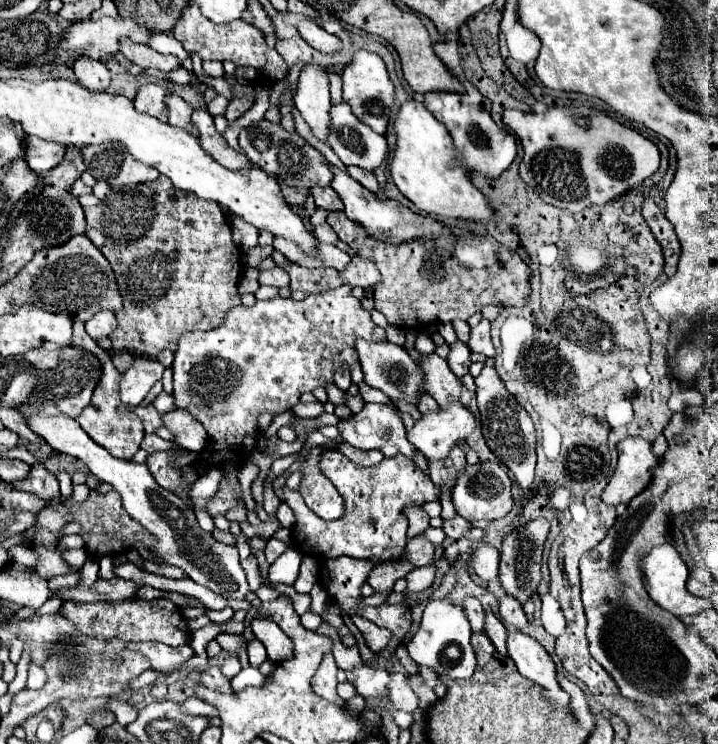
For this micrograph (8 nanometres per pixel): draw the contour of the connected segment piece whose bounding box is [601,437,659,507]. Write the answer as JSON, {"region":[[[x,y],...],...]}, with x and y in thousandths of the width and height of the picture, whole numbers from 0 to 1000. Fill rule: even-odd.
{"region":[[[873,587],[859,598],[862,622],[843,655],[837,671],[840,676],[859,681],[873,679],[884,665],[890,665],[907,647],[907,630],[915,625],[915,612],[907,598],[893,587]]]}

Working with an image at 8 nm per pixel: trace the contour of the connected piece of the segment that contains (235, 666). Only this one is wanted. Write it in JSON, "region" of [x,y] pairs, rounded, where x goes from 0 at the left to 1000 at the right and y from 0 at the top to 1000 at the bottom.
{"region":[[[325,880],[325,883],[319,883],[319,886],[313,886],[311,891],[308,891],[308,902],[311,902],[311,907],[322,915],[330,905],[333,905],[333,899],[336,899],[336,894],[333,894],[333,886]]]}

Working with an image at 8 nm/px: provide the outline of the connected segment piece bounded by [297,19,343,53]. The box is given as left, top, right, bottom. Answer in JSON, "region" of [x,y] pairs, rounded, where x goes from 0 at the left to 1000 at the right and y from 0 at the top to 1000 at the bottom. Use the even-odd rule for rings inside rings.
{"region":[[[433,26],[419,28],[414,36],[416,36],[419,50],[422,50],[433,63],[439,63],[439,66],[447,69],[447,71],[469,71],[469,69],[475,69],[475,63],[478,63],[478,58],[475,58],[472,50],[455,44],[450,36],[444,36],[444,34],[442,34],[439,28],[433,28]]]}

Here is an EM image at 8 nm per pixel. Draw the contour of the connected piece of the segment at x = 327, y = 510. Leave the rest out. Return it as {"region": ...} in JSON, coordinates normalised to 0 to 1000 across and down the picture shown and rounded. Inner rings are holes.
{"region":[[[436,601],[428,609],[411,612],[411,620],[419,620],[419,633],[422,633],[416,663],[422,665],[428,681],[439,692],[444,692],[447,698],[464,700],[464,698],[478,695],[481,681],[467,652],[444,630],[447,612],[450,612],[447,601]]]}

